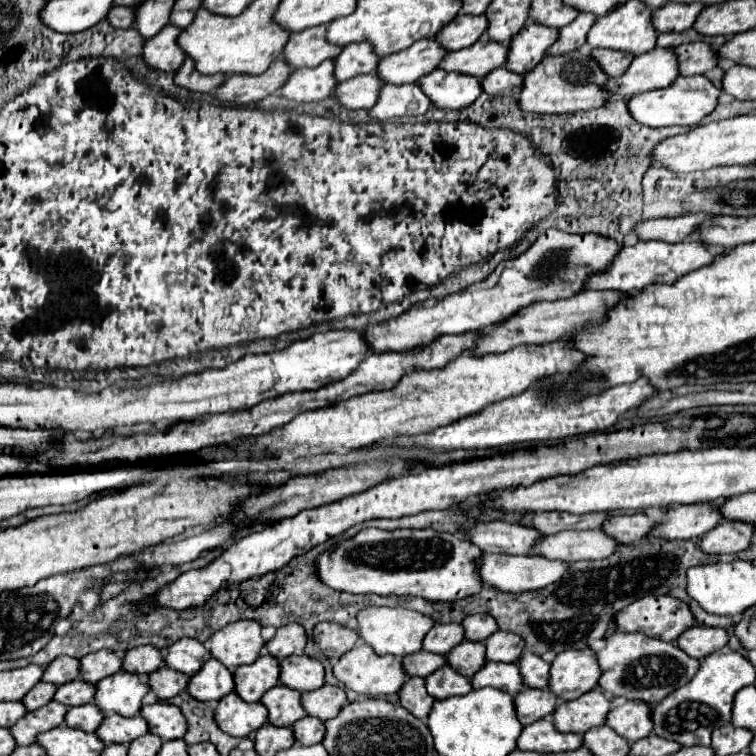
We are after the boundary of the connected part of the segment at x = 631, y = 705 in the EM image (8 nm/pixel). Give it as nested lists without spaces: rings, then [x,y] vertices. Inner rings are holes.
[[[627,700],[621,706],[615,706],[609,716],[607,716],[607,724],[619,732],[621,736],[625,736],[627,742],[635,742],[641,740],[645,736],[651,734],[653,730],[653,706],[639,702],[639,700]]]

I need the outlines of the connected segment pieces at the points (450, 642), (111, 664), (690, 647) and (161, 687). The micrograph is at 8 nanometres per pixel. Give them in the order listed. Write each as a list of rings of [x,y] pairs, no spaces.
[[[435,624],[423,640],[423,650],[435,654],[441,650],[441,654],[447,654],[463,640],[465,640],[465,630],[461,624]]]
[[[99,650],[95,654],[87,654],[81,658],[81,678],[91,684],[97,684],[105,676],[121,672],[121,668],[123,658],[111,650]]]
[[[693,626],[689,628],[689,632],[683,632],[677,638],[677,646],[697,660],[717,650],[723,650],[727,642],[729,642],[729,636],[723,628],[707,628],[707,626]]]
[[[161,666],[159,672],[153,672],[149,676],[151,690],[155,690],[161,700],[169,700],[169,698],[177,696],[179,692],[183,692],[187,688],[189,680],[191,680],[191,676],[185,676],[179,670],[175,672],[169,666]]]

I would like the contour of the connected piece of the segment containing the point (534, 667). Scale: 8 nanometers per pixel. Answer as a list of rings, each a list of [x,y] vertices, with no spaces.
[[[523,652],[519,658],[519,672],[529,688],[547,688],[549,686],[551,664],[533,652]]]

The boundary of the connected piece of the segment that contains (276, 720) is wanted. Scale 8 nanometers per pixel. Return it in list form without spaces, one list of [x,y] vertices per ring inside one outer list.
[[[283,684],[271,688],[261,698],[261,702],[269,710],[269,722],[275,726],[291,726],[307,716],[301,704],[301,692],[293,688],[285,688]]]

